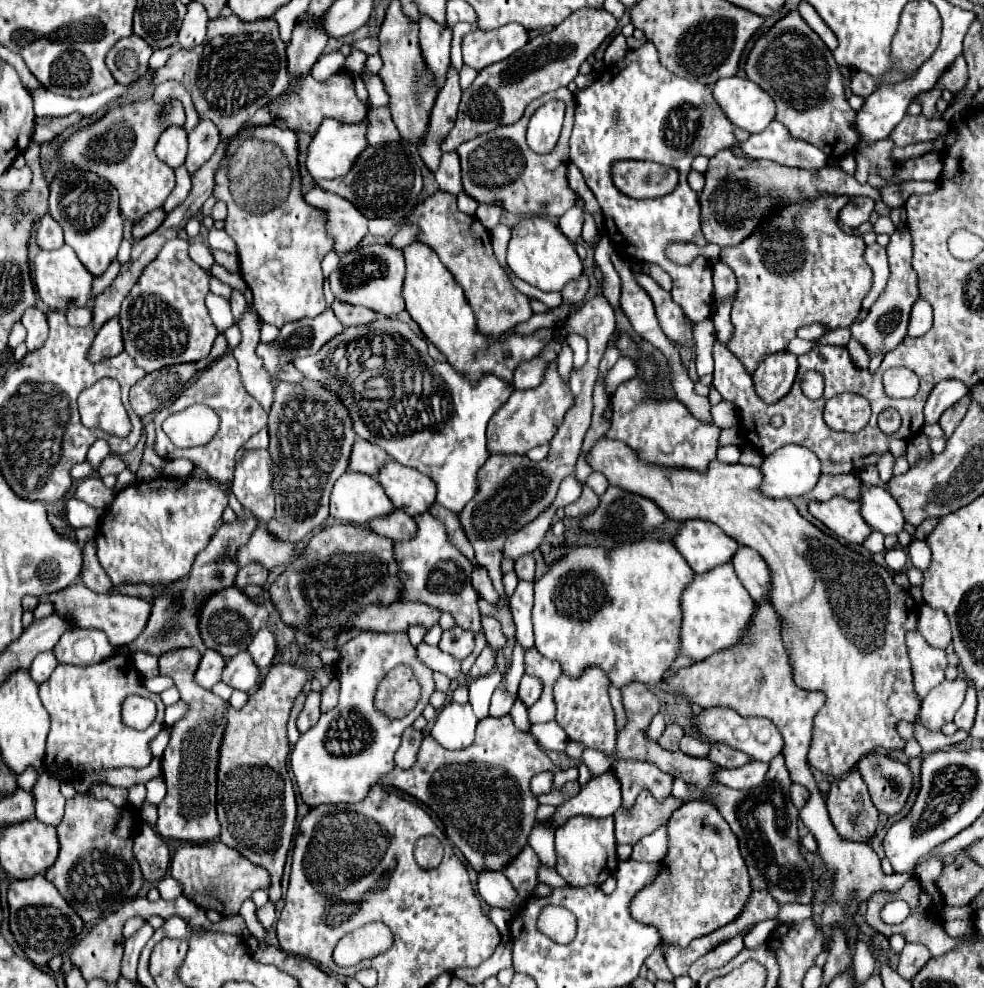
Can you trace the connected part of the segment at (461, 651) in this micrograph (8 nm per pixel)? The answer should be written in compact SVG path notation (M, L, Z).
M455 625L453 629L447 629L447 631L443 633L441 643L439 643L439 649L441 649L443 653L449 653L449 655L453 655L455 659L463 661L463 659L467 659L467 657L473 653L473 649L475 649L473 633L469 633L469 631L465 631L465 629L461 629L461 627Z

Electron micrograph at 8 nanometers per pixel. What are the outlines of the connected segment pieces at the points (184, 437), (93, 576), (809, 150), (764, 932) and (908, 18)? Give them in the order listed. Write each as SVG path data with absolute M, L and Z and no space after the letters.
M195 404L179 412L179 415L171 415L163 423L163 431L171 439L175 447L195 447L209 442L219 429L220 419L218 415L206 405Z
M89 539L87 543L83 543L81 549L85 553L85 565L81 567L83 585L95 593L109 593L113 583L109 581L105 569L101 569L101 563L97 561L97 543Z
M773 121L765 131L751 135L747 141L739 143L741 149L755 159L771 159L789 167L820 169L827 165L824 152L807 141L793 139L785 131L785 125Z
M773 919L773 921L763 921L763 923L757 923L747 935L745 935L745 947L747 949L755 949L757 945L763 945L765 943L765 939L769 937L769 933L771 933L771 929L775 929L779 925L779 921L777 919Z
M929 1L907 3L901 13L901 25L893 41L893 57L897 65L903 71L915 71L925 59L929 59L929 51L935 51L939 43L939 29L941 29L941 17L937 13L937 7L933 7Z

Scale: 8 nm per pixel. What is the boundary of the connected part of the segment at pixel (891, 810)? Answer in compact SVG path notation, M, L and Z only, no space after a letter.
M869 751L855 767L869 787L873 805L885 815L895 815L905 805L911 791L911 771L883 751Z

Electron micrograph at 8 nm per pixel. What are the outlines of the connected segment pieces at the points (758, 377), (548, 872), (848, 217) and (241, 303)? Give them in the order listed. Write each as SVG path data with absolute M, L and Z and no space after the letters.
M791 351L765 357L765 361L753 373L753 387L757 395L761 395L761 399L769 405L777 403L793 387L797 369L797 355Z
M545 865L539 867L537 879L539 879L539 883L545 883L545 885L550 885L551 887L563 888L568 885L555 869L545 869Z
M851 197L849 203L841 209L839 213L839 219L851 227L851 229L857 229L861 223L869 221L869 215L873 213L873 199L869 197Z
M233 289L233 293L231 293L231 309L233 309L233 317L237 319L237 317L241 317L241 313L245 311L245 297L243 297L243 293L239 291L239 289Z

